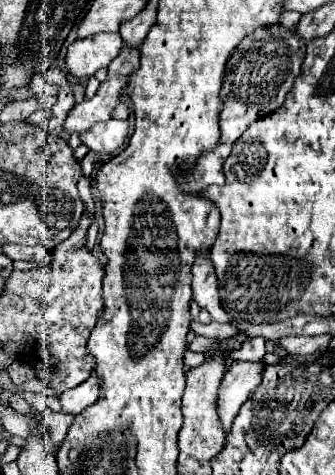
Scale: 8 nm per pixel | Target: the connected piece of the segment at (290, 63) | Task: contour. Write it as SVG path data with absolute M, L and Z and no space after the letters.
M282 25L256 29L252 35L242 39L242 43L234 49L224 71L224 83L220 93L224 101L224 109L220 113L220 131L222 131L220 141L212 151L202 153L196 163L196 169L188 173L186 179L180 181L182 191L200 193L210 185L224 183L224 161L230 155L232 143L246 131L246 127L254 119L276 111L284 103L286 93L292 89L292 83L300 73L304 55L306 55L306 45L300 43L300 39Z

